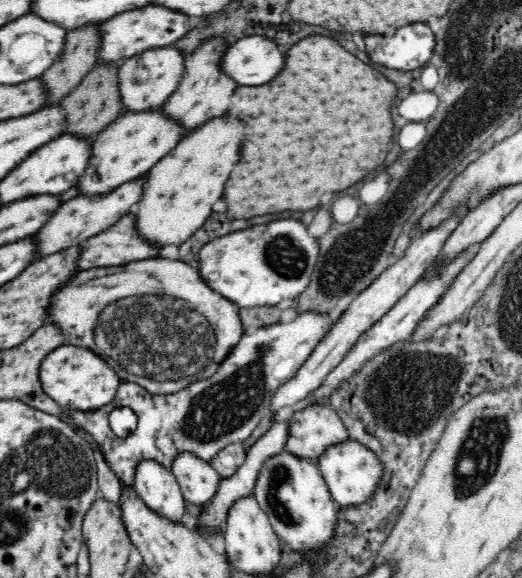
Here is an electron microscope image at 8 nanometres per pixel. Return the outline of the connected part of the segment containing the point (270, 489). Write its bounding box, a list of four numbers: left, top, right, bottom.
[252,451,338,554]

